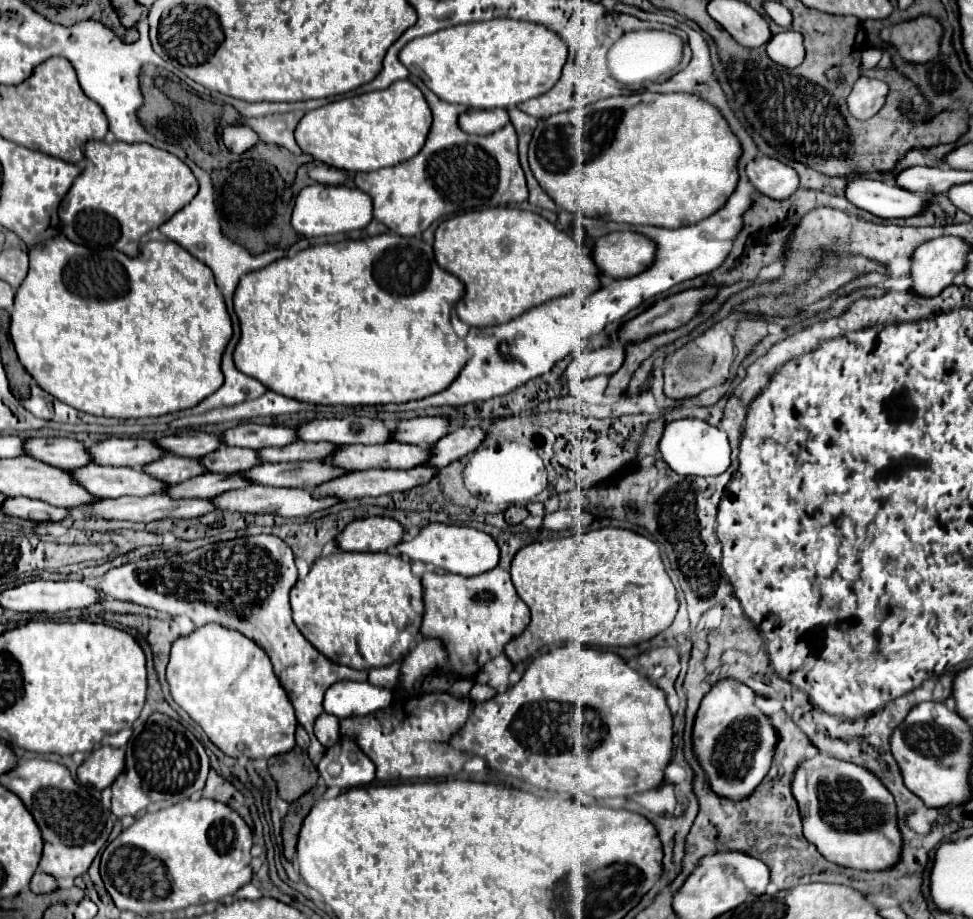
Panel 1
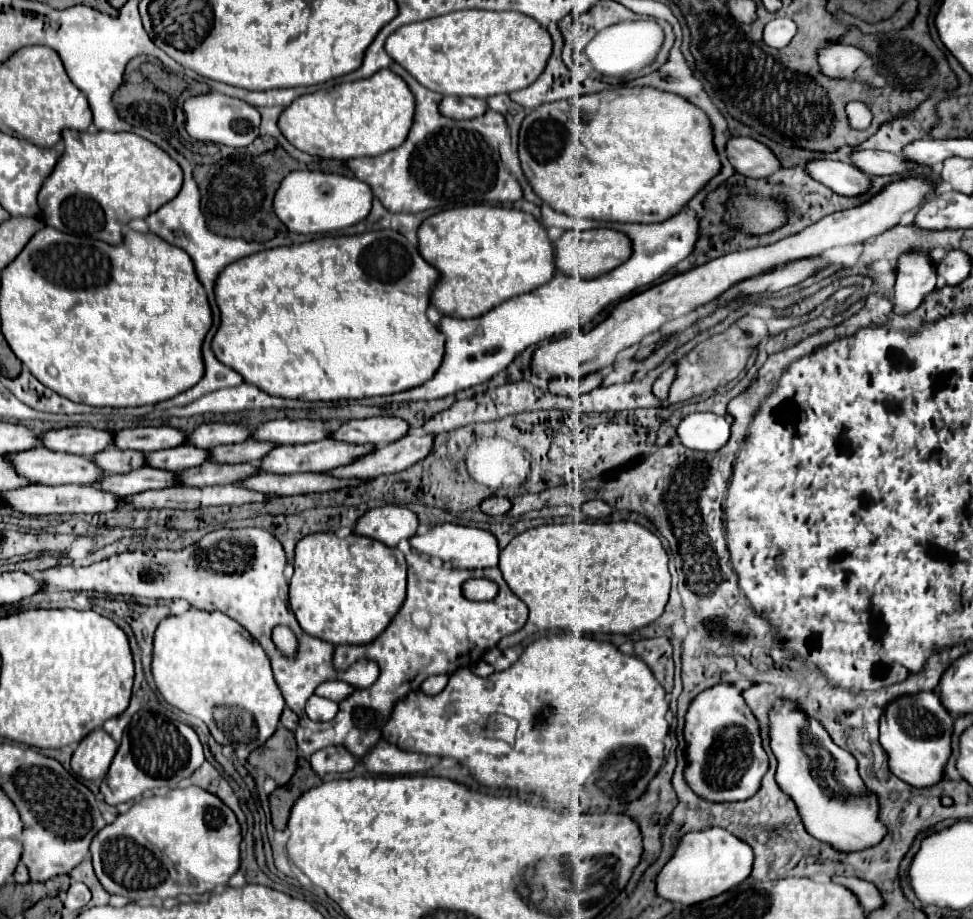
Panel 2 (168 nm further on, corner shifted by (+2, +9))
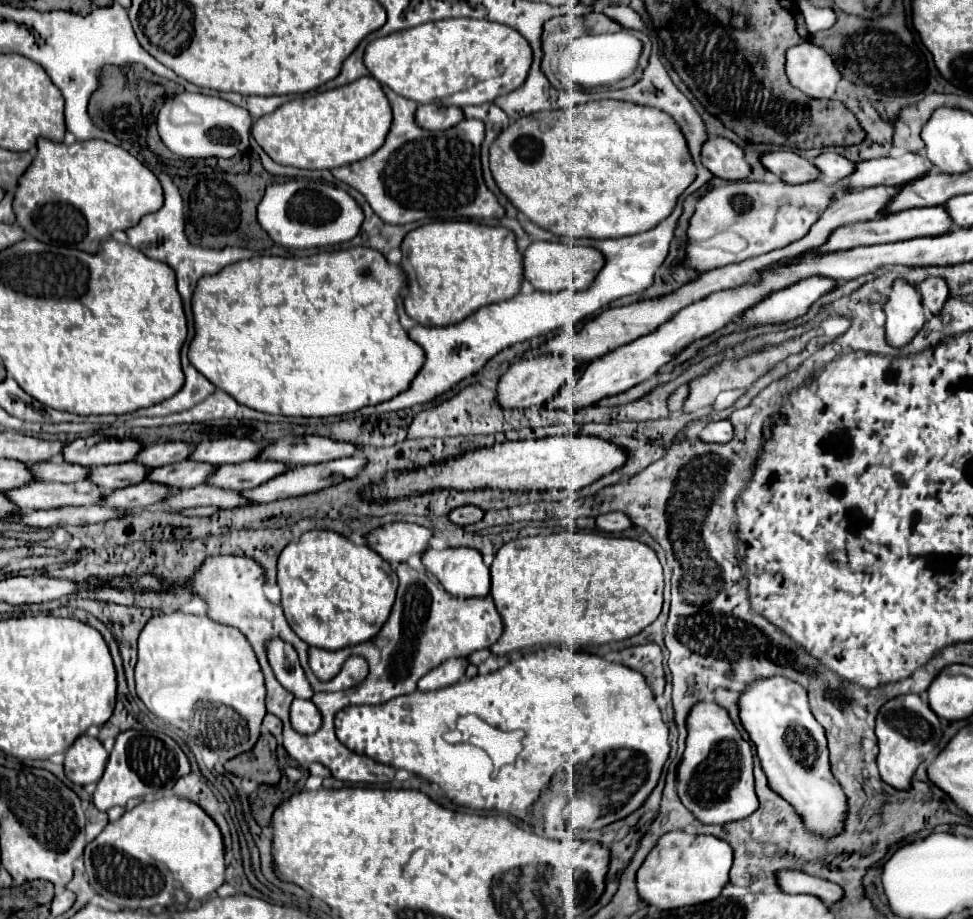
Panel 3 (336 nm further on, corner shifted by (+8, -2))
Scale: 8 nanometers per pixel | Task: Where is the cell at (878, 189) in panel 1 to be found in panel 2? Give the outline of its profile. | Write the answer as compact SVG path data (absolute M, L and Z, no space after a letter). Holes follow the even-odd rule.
M830 159L812 161L806 165L806 171L814 179L824 183L828 189L844 197L864 195L872 187L872 179L864 171L842 161L830 161Z

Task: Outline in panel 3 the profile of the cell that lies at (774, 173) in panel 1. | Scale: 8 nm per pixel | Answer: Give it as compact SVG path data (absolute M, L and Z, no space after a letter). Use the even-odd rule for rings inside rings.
M722 136L708 138L702 144L702 164L722 180L744 180L750 174L742 148Z

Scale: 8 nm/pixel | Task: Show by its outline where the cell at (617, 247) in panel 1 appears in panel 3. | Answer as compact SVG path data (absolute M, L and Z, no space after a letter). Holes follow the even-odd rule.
M532 242L522 254L524 254L522 276L534 286L534 290L540 292L560 292L564 288L584 290L592 284L592 280L604 266L604 256L598 250L566 246L560 242Z

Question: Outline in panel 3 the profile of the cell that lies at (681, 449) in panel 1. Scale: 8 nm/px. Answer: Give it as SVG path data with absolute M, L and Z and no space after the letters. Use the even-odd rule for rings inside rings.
M712 420L700 432L700 438L704 438L704 442L728 442L732 440L732 436L734 436L734 426L730 420Z

